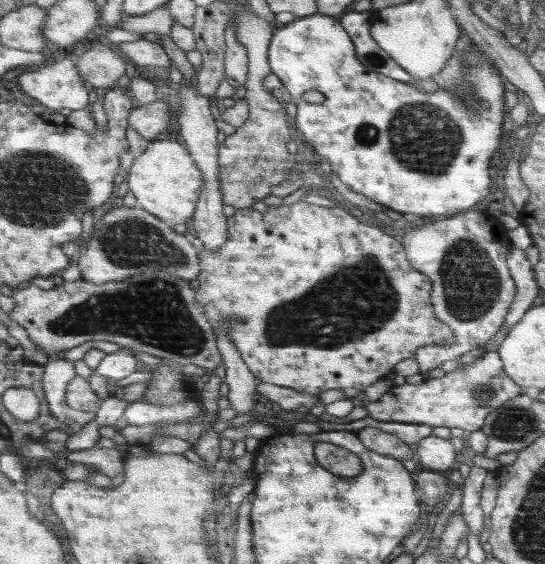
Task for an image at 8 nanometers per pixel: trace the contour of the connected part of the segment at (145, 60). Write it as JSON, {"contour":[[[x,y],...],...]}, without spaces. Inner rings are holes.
{"contour":[[[141,38],[133,42],[116,43],[116,48],[128,60],[140,66],[169,66],[170,56],[161,44]]]}

